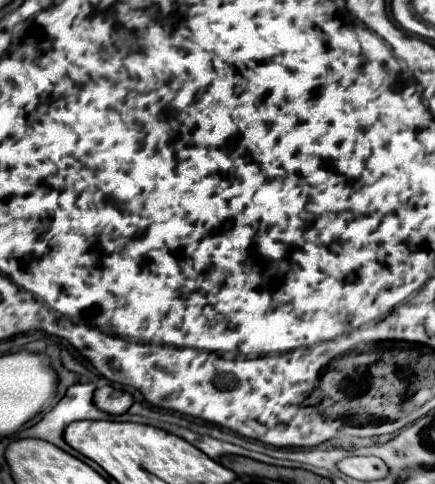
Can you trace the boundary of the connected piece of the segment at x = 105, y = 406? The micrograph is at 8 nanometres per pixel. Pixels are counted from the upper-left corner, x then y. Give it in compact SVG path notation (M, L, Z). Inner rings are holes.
M102 386L94 392L94 404L96 402L102 412L124 414L134 404L134 398L130 392L118 388L118 386Z

